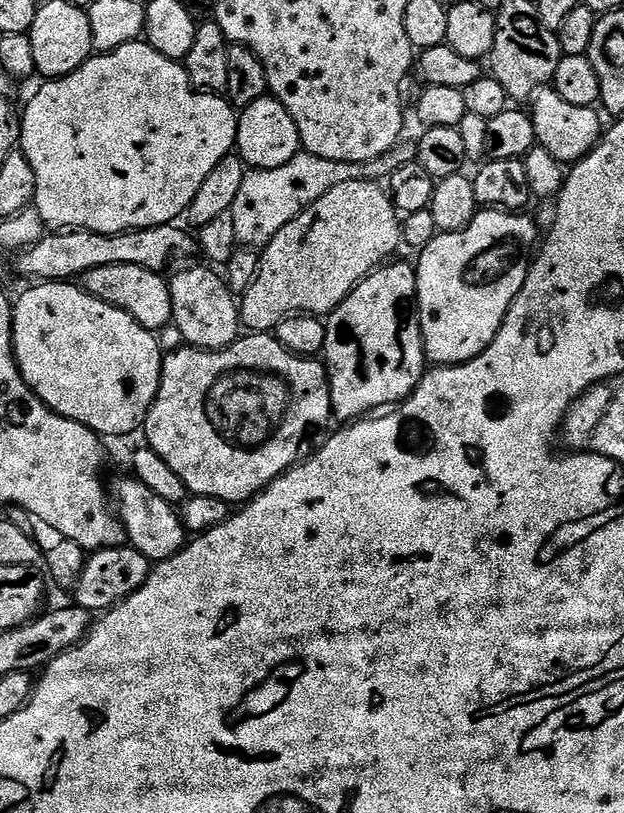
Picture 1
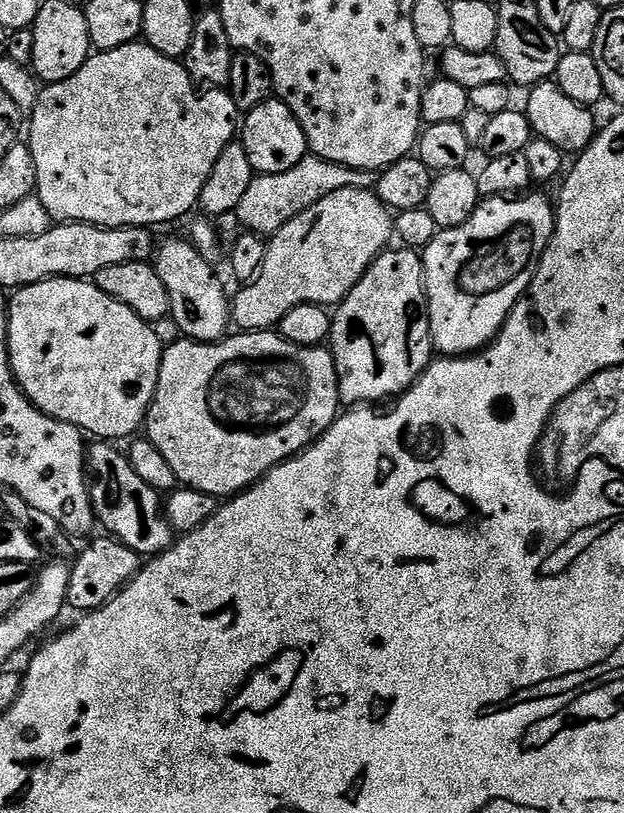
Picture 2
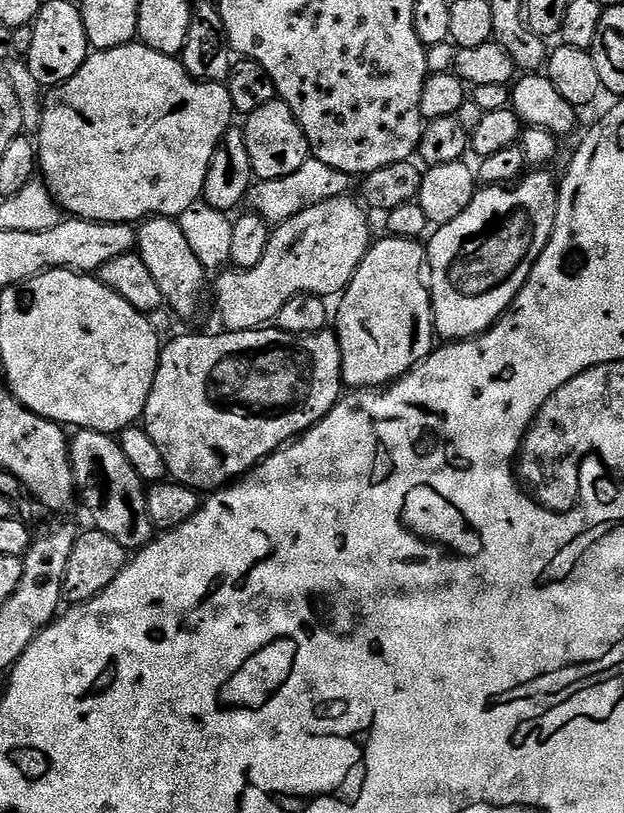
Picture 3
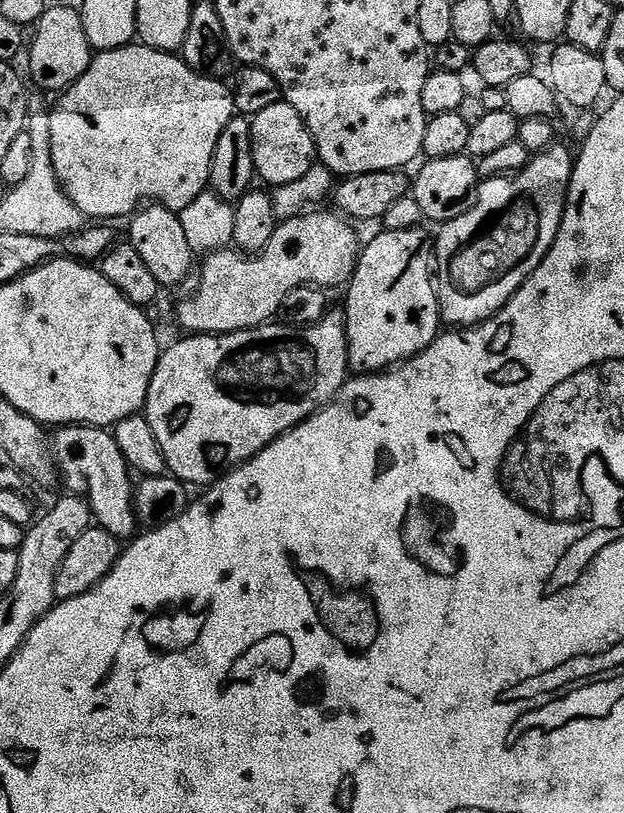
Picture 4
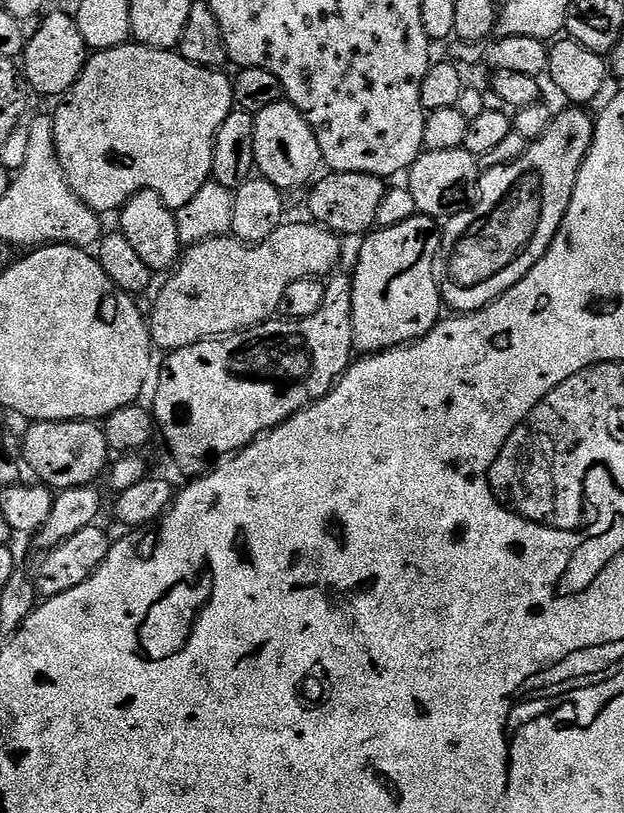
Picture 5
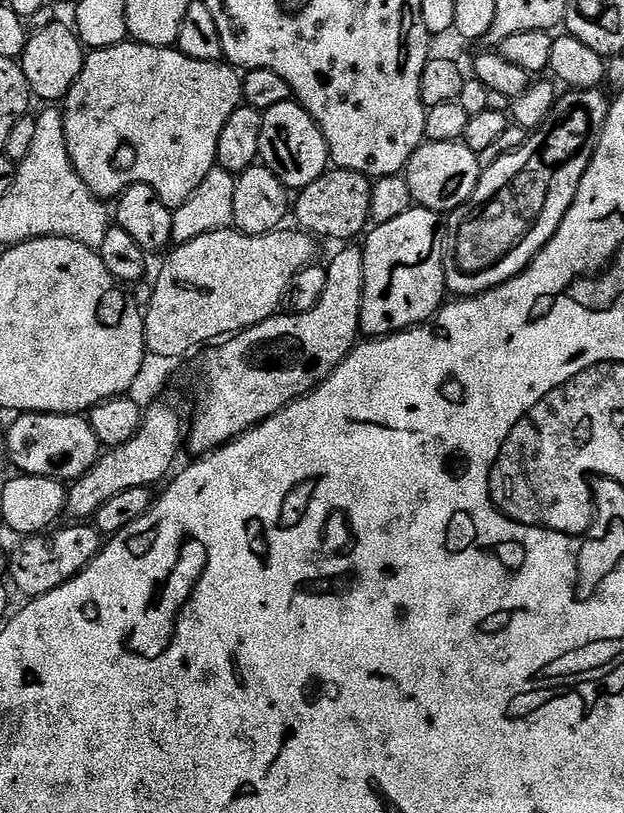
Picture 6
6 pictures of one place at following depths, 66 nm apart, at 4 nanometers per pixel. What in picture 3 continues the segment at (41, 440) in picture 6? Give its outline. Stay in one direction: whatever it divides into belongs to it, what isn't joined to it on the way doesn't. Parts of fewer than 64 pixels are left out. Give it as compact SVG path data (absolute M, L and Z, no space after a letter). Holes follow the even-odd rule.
M77 431L71 437L70 451L72 469L76 479L77 493L82 494L82 504L92 515L95 531L110 534L118 546L129 550L139 550L152 543L158 529L150 522L150 510L146 510L145 481L130 466L130 458L122 454L119 439L107 432Z

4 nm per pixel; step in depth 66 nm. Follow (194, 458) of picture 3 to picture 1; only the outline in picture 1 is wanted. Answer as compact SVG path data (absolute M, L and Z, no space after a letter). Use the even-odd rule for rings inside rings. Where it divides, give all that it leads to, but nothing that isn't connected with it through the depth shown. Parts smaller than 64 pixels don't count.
M244 334L225 348L209 350L181 346L176 352L167 353L160 375L160 389L150 406L148 416L144 419L142 433L144 432L145 438L148 439L145 440L147 447L154 449L158 458L162 458L162 462L166 462L166 466L170 466L170 470L174 470L174 474L178 474L178 478L182 478L182 482L187 486L191 495L209 496L222 499L231 506L240 506L251 500L253 496L259 496L265 488L269 488L288 469L307 460L320 447L329 431L328 423L333 423L333 420L330 382L323 359L296 356L290 350L286 350L286 346L282 346L282 342L278 342L275 335L272 334Z

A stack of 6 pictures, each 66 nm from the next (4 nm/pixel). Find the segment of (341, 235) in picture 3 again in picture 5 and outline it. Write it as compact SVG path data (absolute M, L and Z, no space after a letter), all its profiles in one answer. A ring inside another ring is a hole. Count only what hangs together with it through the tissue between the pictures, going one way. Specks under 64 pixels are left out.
M285 222L261 244L243 244L241 240L226 235L215 236L201 244L191 245L181 255L174 271L167 277L165 285L157 294L154 312L150 317L153 345L159 351L161 348L161 353L167 354L197 344L200 340L244 332L247 328L273 319L280 312L282 294L286 294L286 286L290 286L290 282L298 282L298 278L307 276L327 277L333 271L331 268L340 260L341 237L318 223L307 223Z

